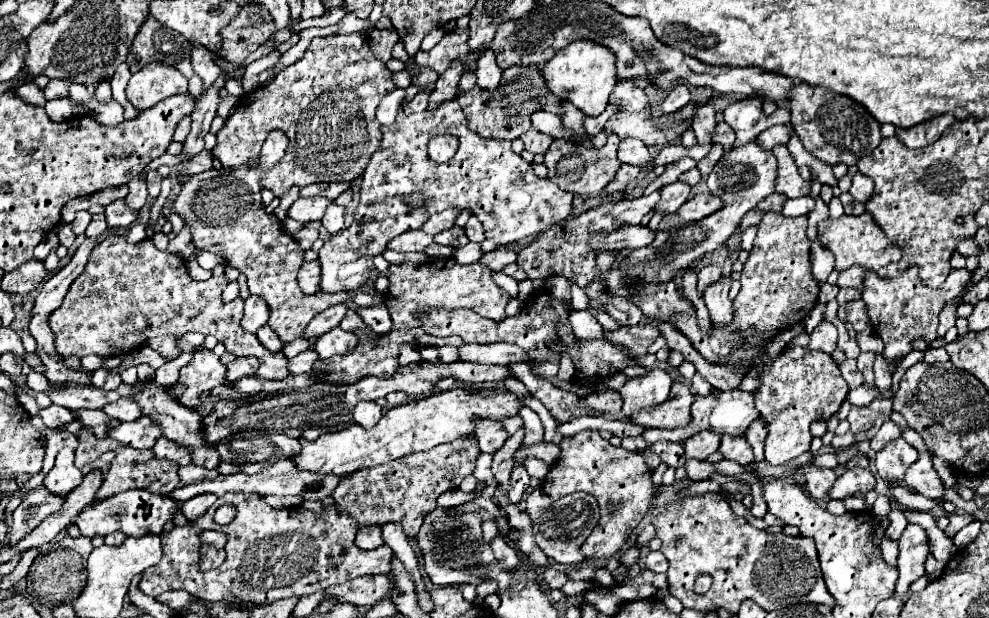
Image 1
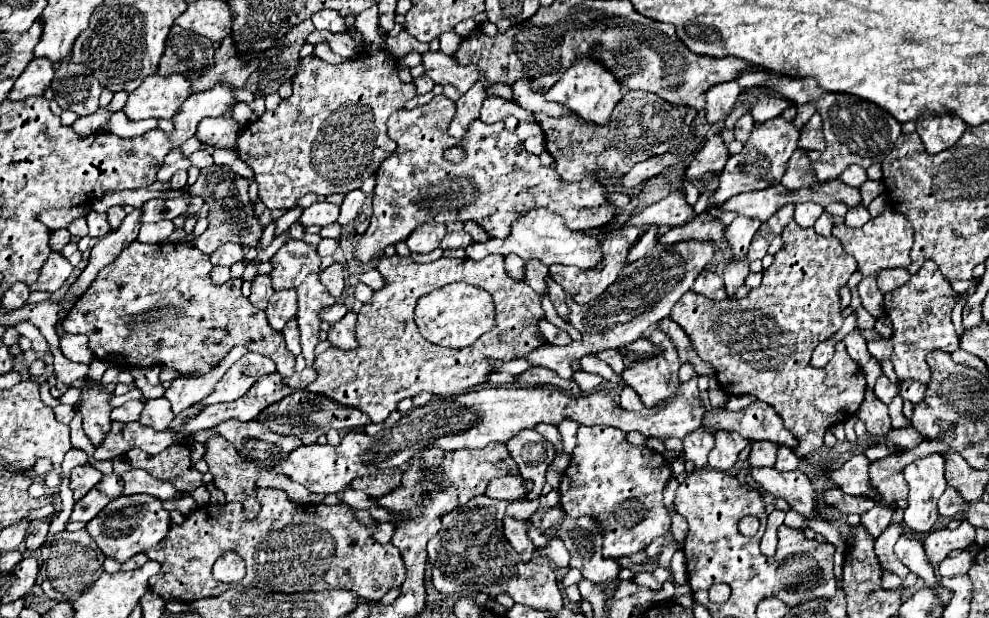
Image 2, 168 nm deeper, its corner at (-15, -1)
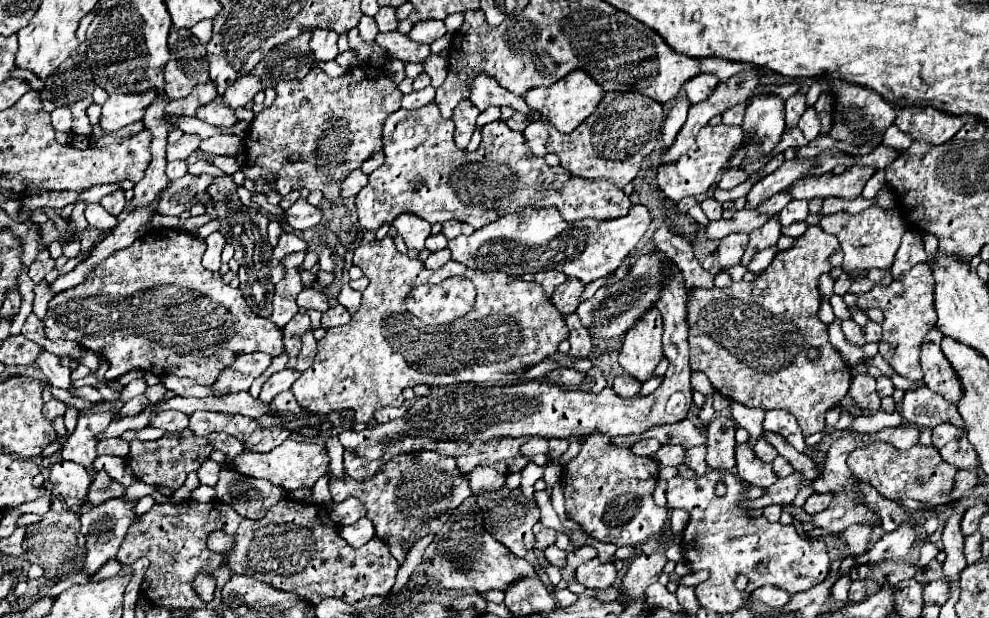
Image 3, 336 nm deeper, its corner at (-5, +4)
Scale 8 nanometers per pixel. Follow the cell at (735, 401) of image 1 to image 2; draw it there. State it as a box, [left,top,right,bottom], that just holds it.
[705,403,797,447]

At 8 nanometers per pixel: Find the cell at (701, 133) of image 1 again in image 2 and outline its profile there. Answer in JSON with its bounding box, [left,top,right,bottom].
[705,81,741,127]

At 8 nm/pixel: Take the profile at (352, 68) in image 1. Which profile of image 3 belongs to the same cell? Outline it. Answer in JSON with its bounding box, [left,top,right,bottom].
[243,66,403,200]

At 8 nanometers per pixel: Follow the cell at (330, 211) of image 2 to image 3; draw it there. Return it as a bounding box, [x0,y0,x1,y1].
[285,198,323,230]

